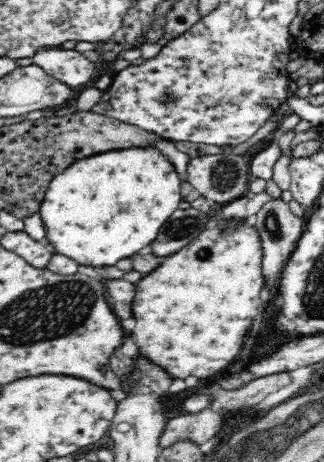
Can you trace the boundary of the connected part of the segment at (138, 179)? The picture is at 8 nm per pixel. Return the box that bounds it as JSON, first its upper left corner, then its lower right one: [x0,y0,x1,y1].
[39,147,182,266]

